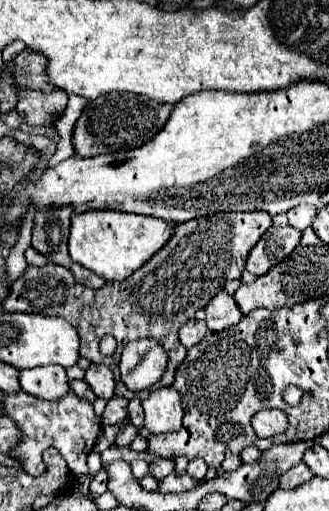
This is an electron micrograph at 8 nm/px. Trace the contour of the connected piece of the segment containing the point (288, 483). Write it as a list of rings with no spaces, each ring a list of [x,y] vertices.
[[[299,462],[297,466],[289,468],[289,470],[281,476],[281,486],[283,486],[283,488],[295,488],[295,486],[311,480],[311,476],[313,476],[313,472],[307,468],[307,464]]]

